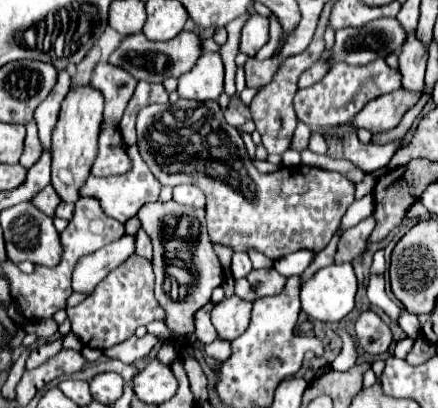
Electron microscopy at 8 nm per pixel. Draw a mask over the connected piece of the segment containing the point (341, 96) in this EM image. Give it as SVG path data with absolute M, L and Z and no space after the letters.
M375 59L365 67L353 67L347 63L337 63L331 67L331 71L313 87L299 89L293 99L293 107L297 111L297 119L309 125L311 129L315 127L333 127L341 125L345 121L351 121L353 117L369 101L385 93L391 93L401 87L401 73L391 69L383 59Z

